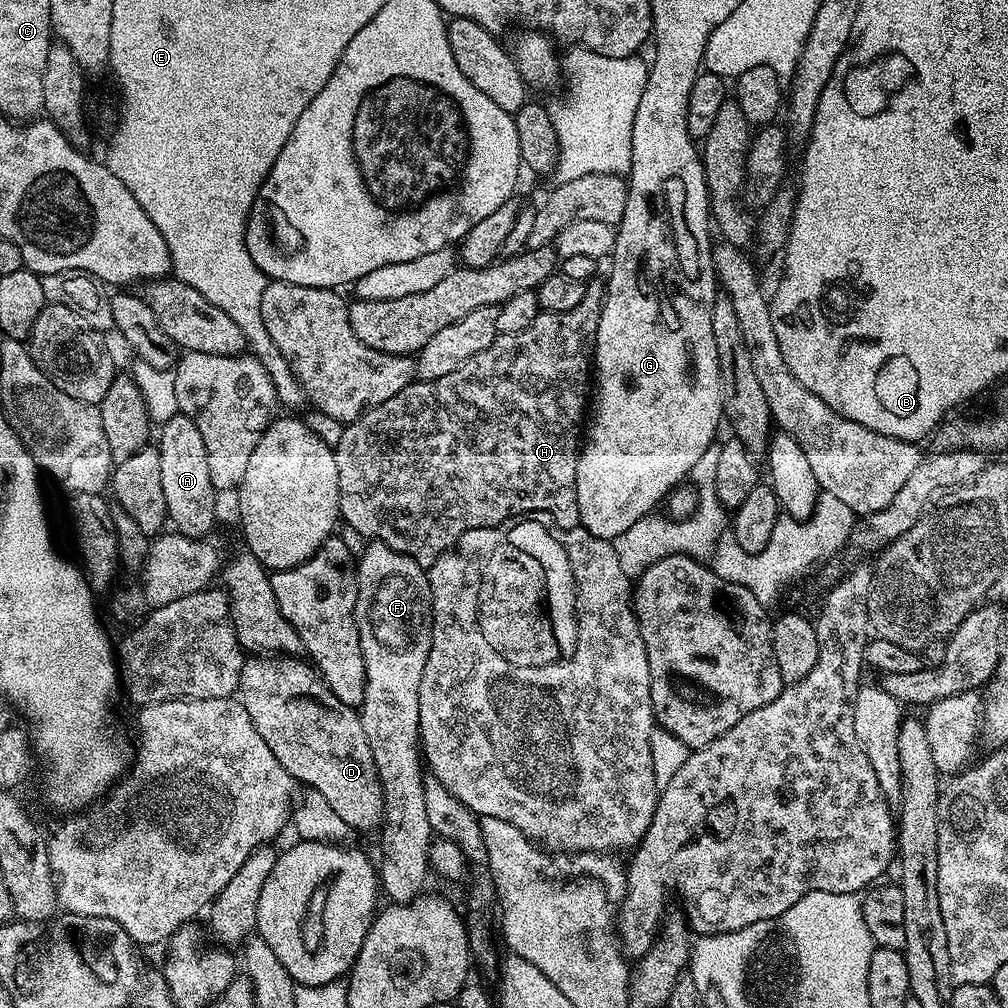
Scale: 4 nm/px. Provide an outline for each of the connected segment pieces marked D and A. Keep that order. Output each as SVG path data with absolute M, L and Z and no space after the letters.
M256 654L251 658L245 659L244 665L242 666L242 674L240 675L240 686L238 689L238 699L241 704L243 704L244 709L246 710L246 714L250 718L250 722L254 726L254 730L258 730L258 734L262 734L262 742L266 742L266 746L270 746L270 750L274 750L274 758L278 758L278 762L282 762L282 766L291 774L297 782L299 782L305 789L312 789L314 791L318 791L319 794L322 794L323 797L326 798L327 802L330 802L331 809L335 810L335 812L344 819L344 822L348 823L352 830L358 830L361 828L362 831L368 832L373 828L373 830L379 829L384 822L384 795L382 794L382 786L380 785L380 779L378 778L378 770L374 766L374 754L370 754L370 742L366 742L366 730L362 730L362 722L360 721L360 713L355 708L351 708L350 706L346 706L346 702L342 702L338 699L336 695L332 691L328 689L327 684L324 683L319 672L316 671L315 667L312 667L309 663L306 663L303 659L296 660L300 658L281 658L276 654Z
M183 414L159 425L158 432L160 432L158 447L162 458L162 490L166 494L166 510L171 527L184 536L207 537L208 531L216 524L218 493L210 482L210 466L206 462L206 442L202 442L202 434L198 431L198 426L194 426L192 419Z

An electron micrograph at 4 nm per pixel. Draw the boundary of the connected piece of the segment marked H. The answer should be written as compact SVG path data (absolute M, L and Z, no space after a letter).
M592 282L587 285L585 297L578 306L572 310L565 312L548 312L540 311L534 318L534 322L530 326L526 326L526 330L518 330L517 332L501 332L496 337L496 341L490 346L486 346L486 350L482 350L482 354L474 354L474 358L470 358L466 362L462 362L462 366L458 366L458 370L454 370L454 374L446 374L446 378L438 378L437 380L420 380L408 384L398 394L394 394L394 398L390 398L386 402L382 402L378 406L368 409L360 415L359 420L353 420L347 425L341 436L341 441L334 447L336 453L336 465L338 466L338 490L340 491L340 520L347 527L353 528L362 537L371 538L373 541L390 546L394 550L398 550L402 554L406 554L410 558L414 558L419 564L431 566L439 556L443 556L445 552L455 549L456 543L460 541L460 535L468 532L472 528L492 528L496 524L502 524L511 521L513 518L519 518L525 514L535 514L538 512L547 512L557 522L558 526L563 528L580 527L580 515L578 514L578 490L576 489L576 457L582 447L582 425L586 420L586 409L590 404L590 373L594 368L594 349L596 346L596 335L598 334L598 322L602 314L604 306L604 296L606 288L603 283L596 284Z

